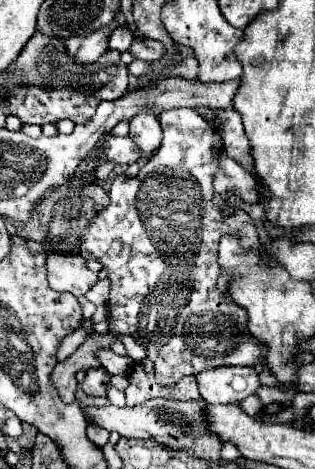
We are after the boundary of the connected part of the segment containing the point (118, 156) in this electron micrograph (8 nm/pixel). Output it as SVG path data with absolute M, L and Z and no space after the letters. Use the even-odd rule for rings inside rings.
M110 136L104 144L104 158L106 162L114 162L120 166L126 164L134 164L140 158L138 146L134 146L134 142L130 142L130 136Z

